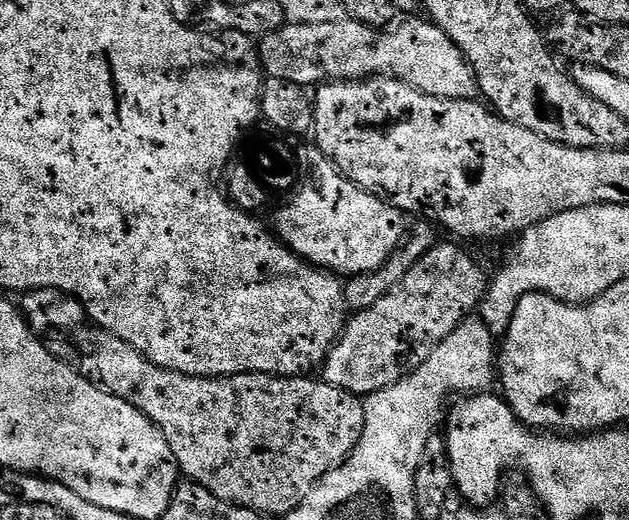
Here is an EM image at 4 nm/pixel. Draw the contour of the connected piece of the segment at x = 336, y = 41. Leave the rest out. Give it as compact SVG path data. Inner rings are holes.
M350 17L333 21L332 24L287 23L281 29L262 36L261 42L258 44L259 58L263 64L263 70L268 76L295 82L296 85L304 89L344 79L382 77L396 79L433 97L475 99L479 95L479 86L475 80L473 69L467 63L467 58L463 56L461 49L436 23L430 22L426 18L423 18L424 20L415 18L419 17L408 18L411 19L408 23L401 24L402 22L400 22L394 29L371 27L369 24L359 23Z

